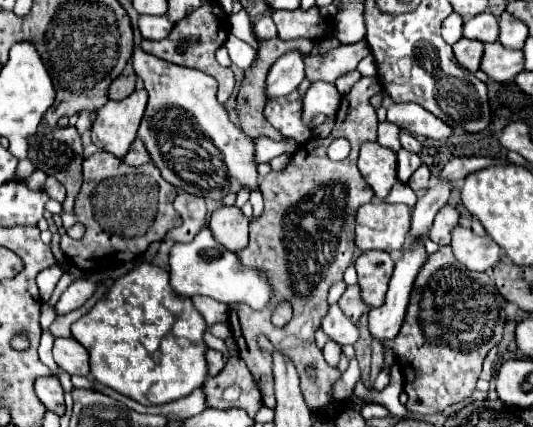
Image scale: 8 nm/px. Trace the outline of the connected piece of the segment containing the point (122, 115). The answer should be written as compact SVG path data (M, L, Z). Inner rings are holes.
M144 89L134 91L122 101L108 101L96 113L96 121L92 125L92 143L114 157L124 157L136 139L146 101L148 93Z

